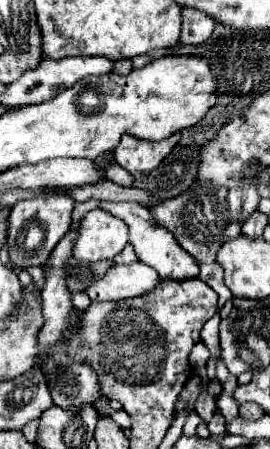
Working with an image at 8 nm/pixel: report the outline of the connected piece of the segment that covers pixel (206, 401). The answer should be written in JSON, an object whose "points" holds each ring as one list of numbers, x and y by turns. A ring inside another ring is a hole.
{"points":[[203,390,203,392,199,394,199,398,197,398,197,402,195,402,193,412,197,412,199,418,207,424,207,422,211,420,213,412,215,412,215,398,213,398,207,390]]}

